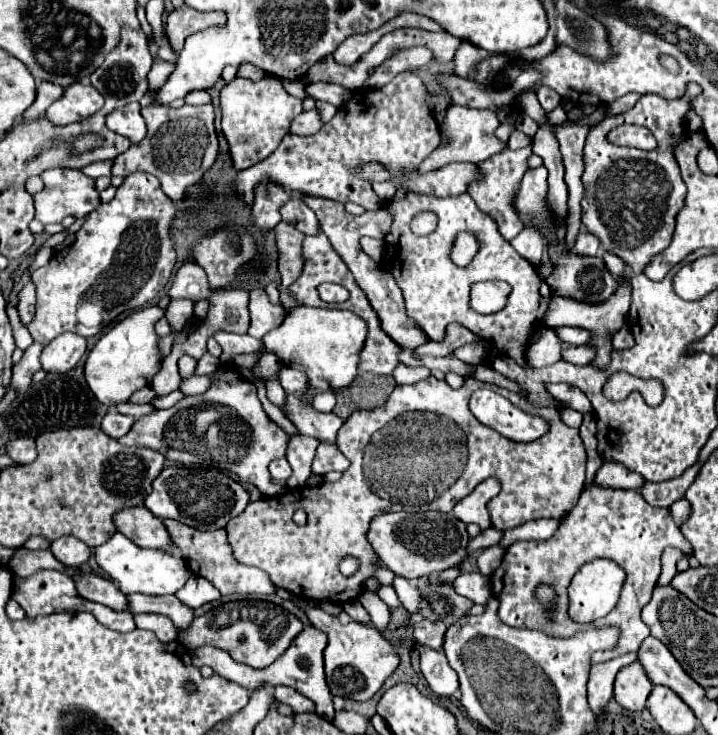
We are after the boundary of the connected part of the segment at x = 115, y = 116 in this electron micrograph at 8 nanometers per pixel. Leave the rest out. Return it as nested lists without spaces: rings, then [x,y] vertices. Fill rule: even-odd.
[[[130,102],[128,106],[112,110],[106,118],[106,126],[118,134],[128,136],[132,142],[140,142],[146,134],[146,124],[138,102]]]

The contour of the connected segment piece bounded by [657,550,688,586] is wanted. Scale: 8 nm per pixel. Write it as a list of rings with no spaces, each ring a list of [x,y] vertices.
[[[664,550],[661,558],[662,571],[657,585],[665,586],[671,582],[672,578],[677,574],[676,563],[678,559],[682,557],[688,556],[683,554],[682,552],[668,552],[668,550]]]

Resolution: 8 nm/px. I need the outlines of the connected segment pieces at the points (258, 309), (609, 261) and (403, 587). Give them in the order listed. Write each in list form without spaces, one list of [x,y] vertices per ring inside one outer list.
[[[254,288],[250,290],[250,316],[252,324],[248,334],[254,338],[262,338],[266,332],[282,324],[286,310],[282,306],[270,304],[268,294],[262,288]]]
[[[602,254],[602,258],[604,258],[604,262],[606,262],[606,268],[612,272],[612,276],[620,278],[622,272],[624,272],[624,268],[626,268],[626,264],[620,262],[620,258],[616,258],[614,254]]]
[[[398,576],[394,578],[394,582],[392,582],[392,586],[394,586],[394,590],[396,590],[396,594],[398,594],[398,598],[400,598],[400,602],[402,602],[402,606],[408,610],[408,612],[418,612],[420,608],[420,592],[418,592],[418,588],[416,588],[416,584],[412,582],[408,582],[408,580],[400,580]]]

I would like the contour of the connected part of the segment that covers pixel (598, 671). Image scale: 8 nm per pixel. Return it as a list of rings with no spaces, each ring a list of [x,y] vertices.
[[[628,652],[624,656],[618,656],[608,662],[600,662],[600,664],[592,666],[590,680],[588,680],[588,704],[594,714],[606,712],[606,706],[612,700],[610,692],[612,692],[618,670],[632,662],[636,662],[636,652]]]

